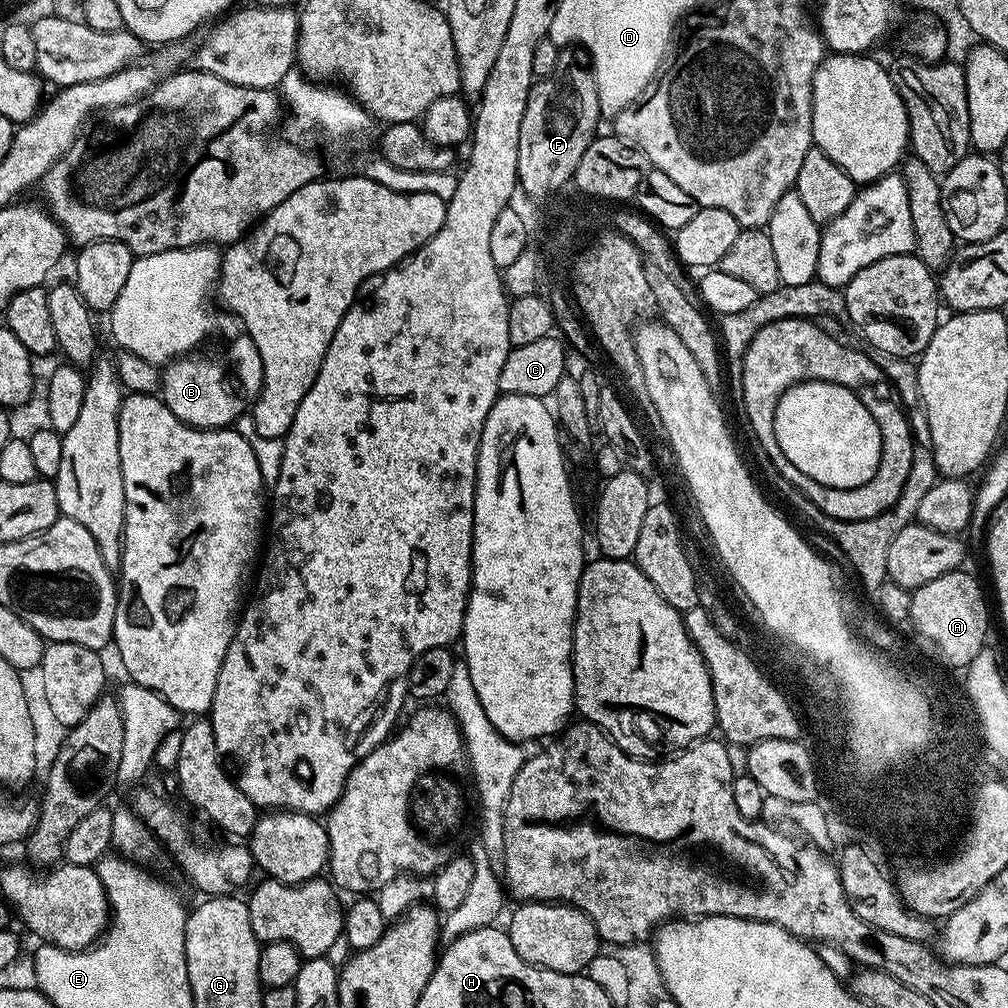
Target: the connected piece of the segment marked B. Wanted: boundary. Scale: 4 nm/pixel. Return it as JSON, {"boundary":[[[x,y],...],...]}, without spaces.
{"boundary":[[[240,334],[232,344],[232,376],[233,380],[224,368],[216,372],[210,361],[199,360],[196,354],[185,354],[163,369],[158,392],[174,418],[189,424],[191,428],[226,428],[235,425],[250,402],[259,396],[264,385],[262,354],[258,354],[258,346],[254,346],[246,334]]]}

